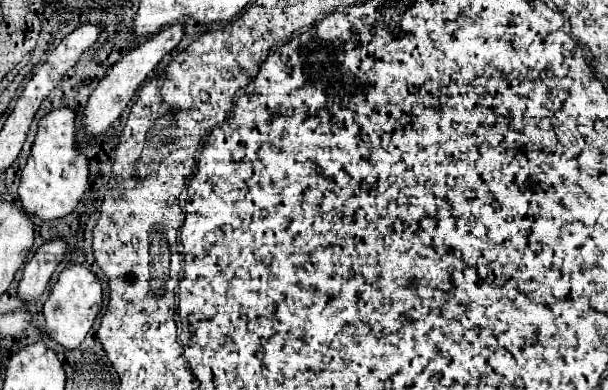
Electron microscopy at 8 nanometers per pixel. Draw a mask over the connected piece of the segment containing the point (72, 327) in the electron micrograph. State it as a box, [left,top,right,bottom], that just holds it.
[42,264,102,348]

